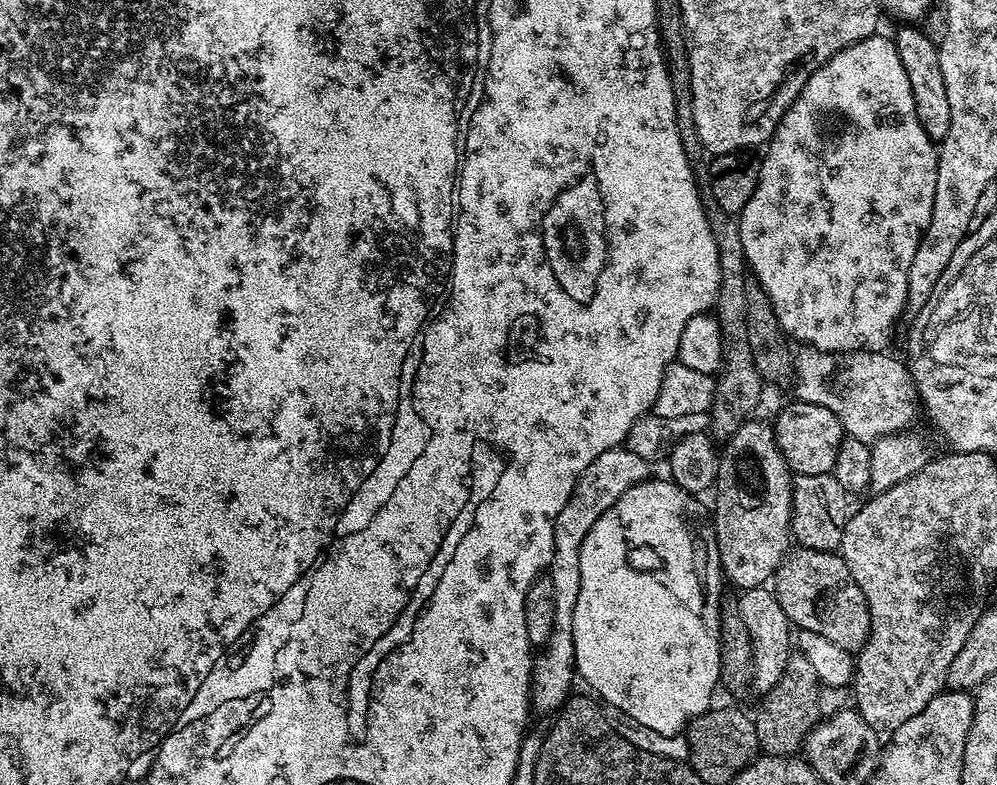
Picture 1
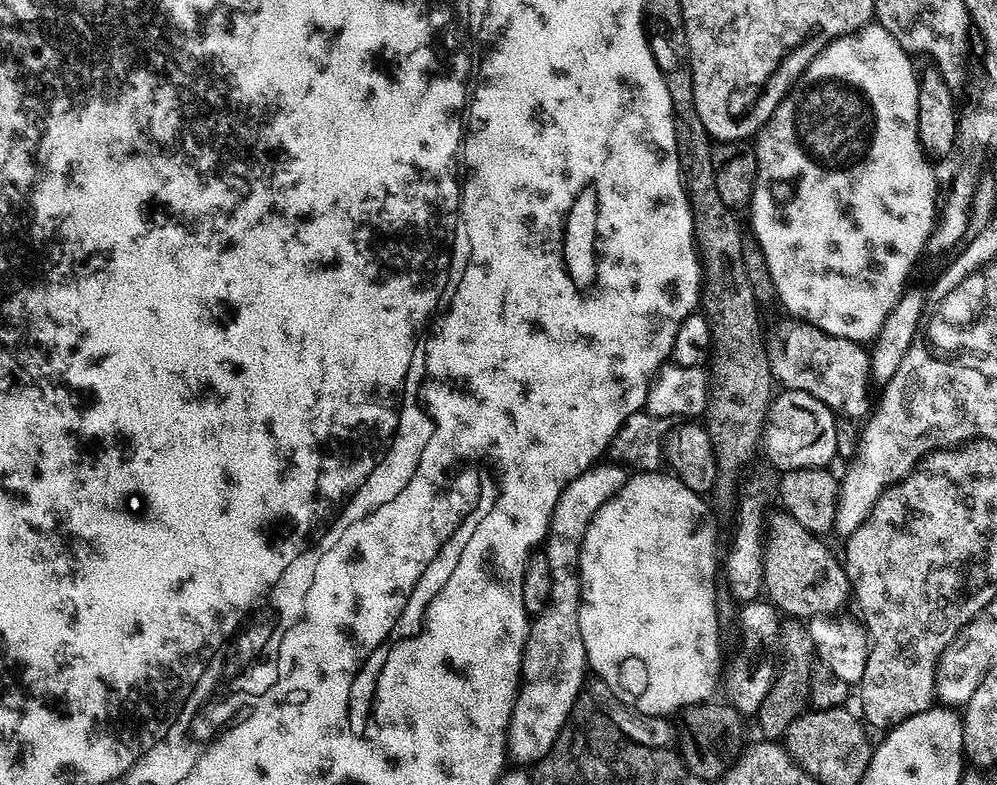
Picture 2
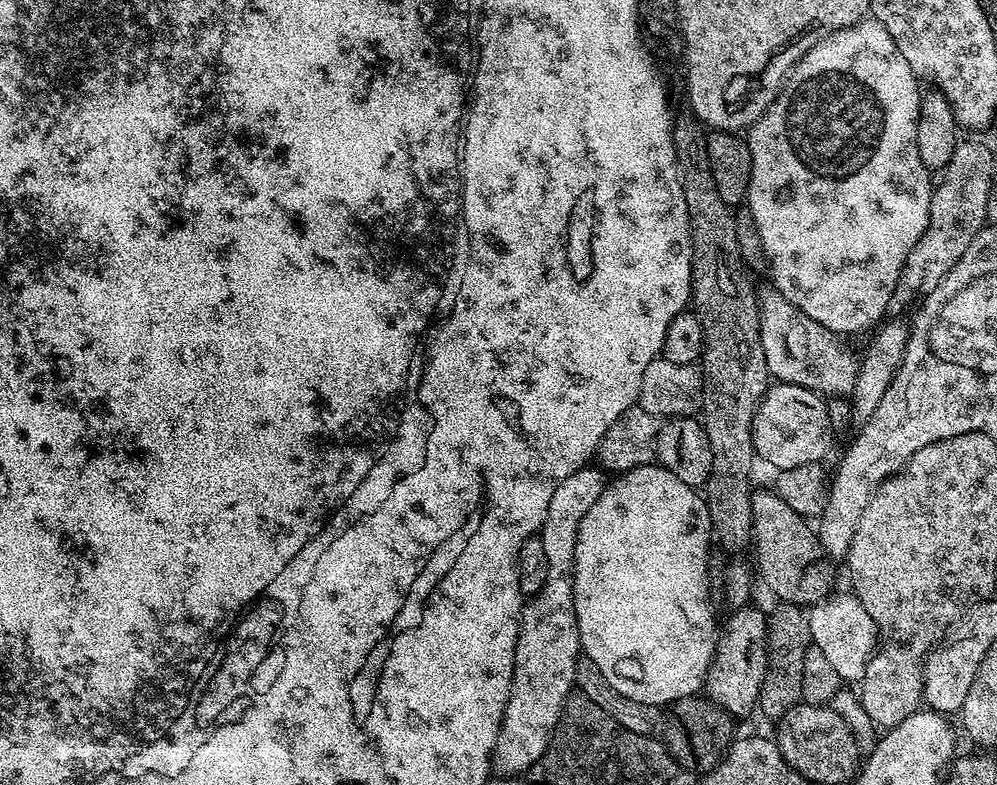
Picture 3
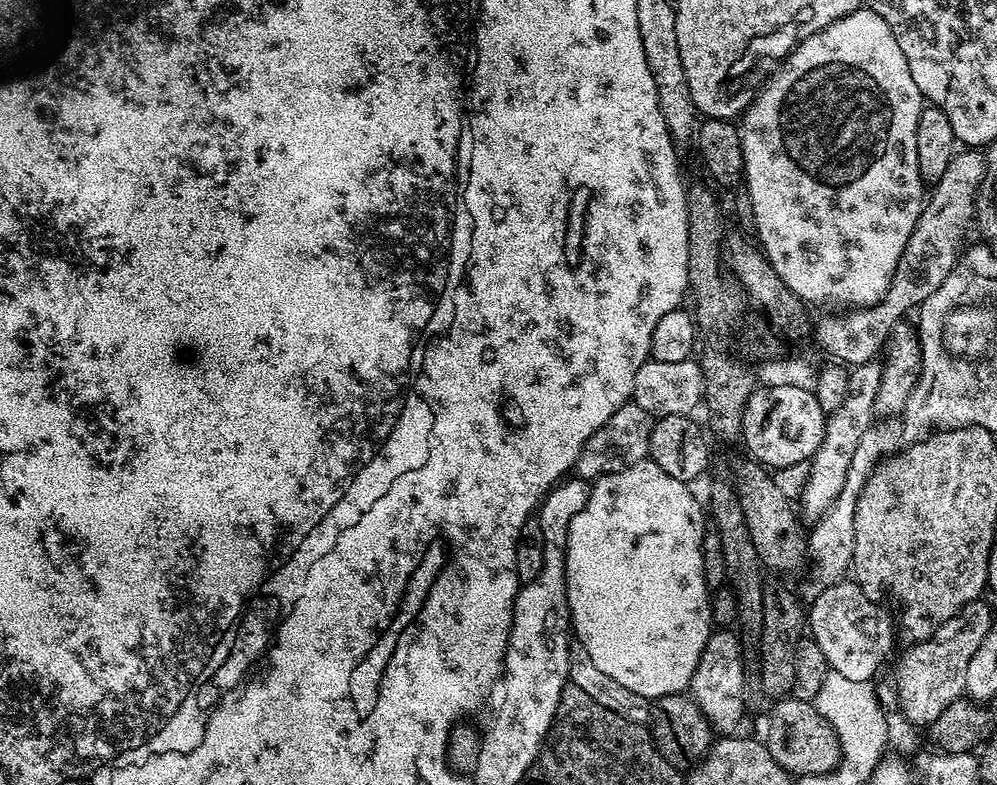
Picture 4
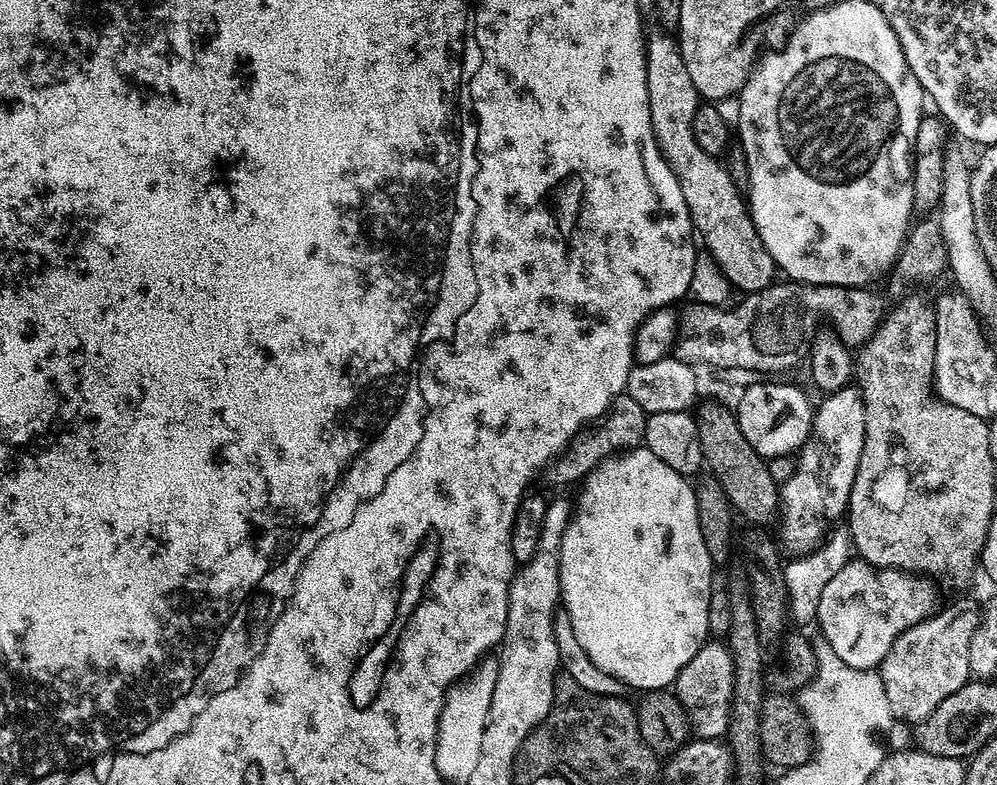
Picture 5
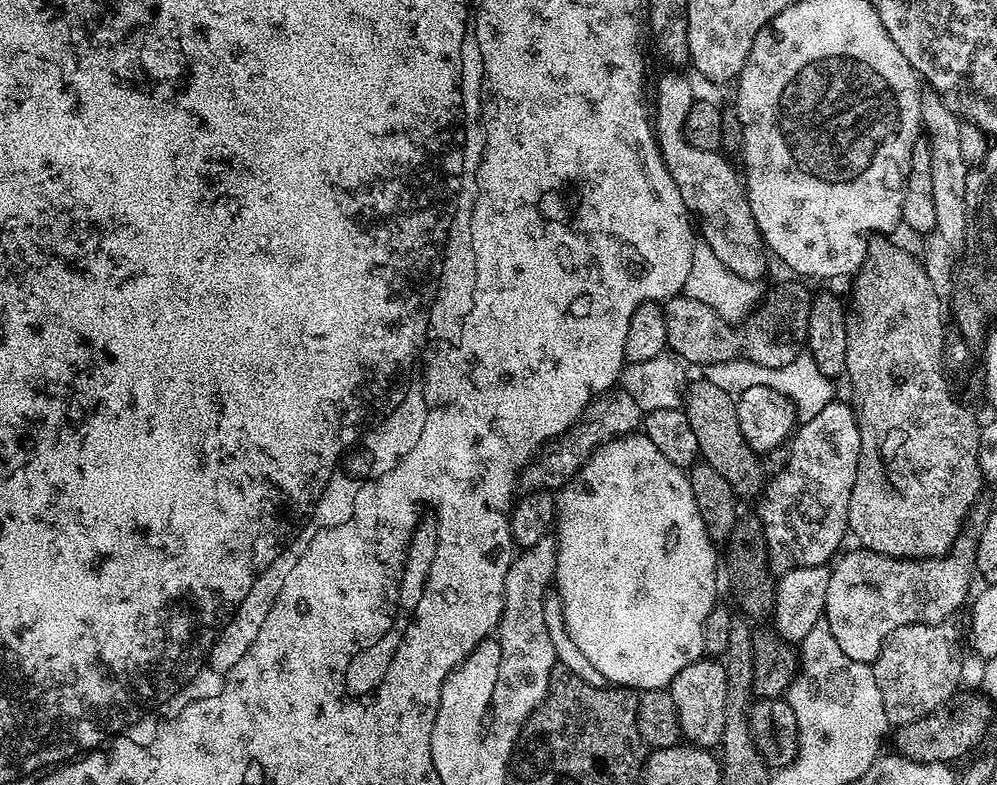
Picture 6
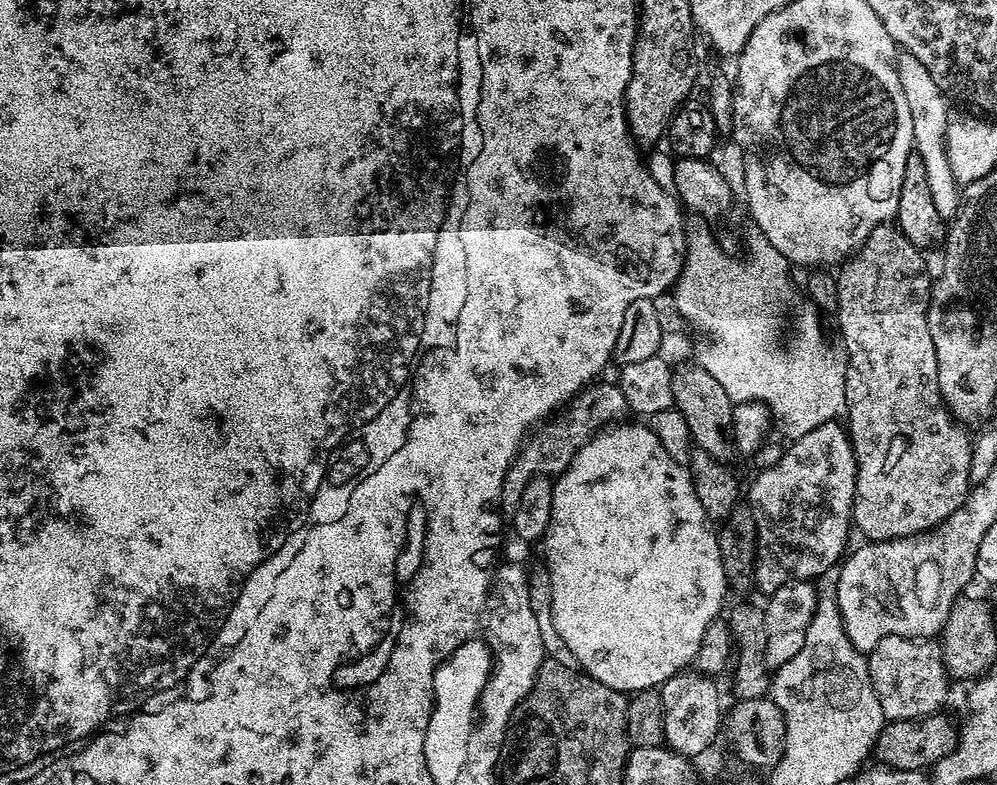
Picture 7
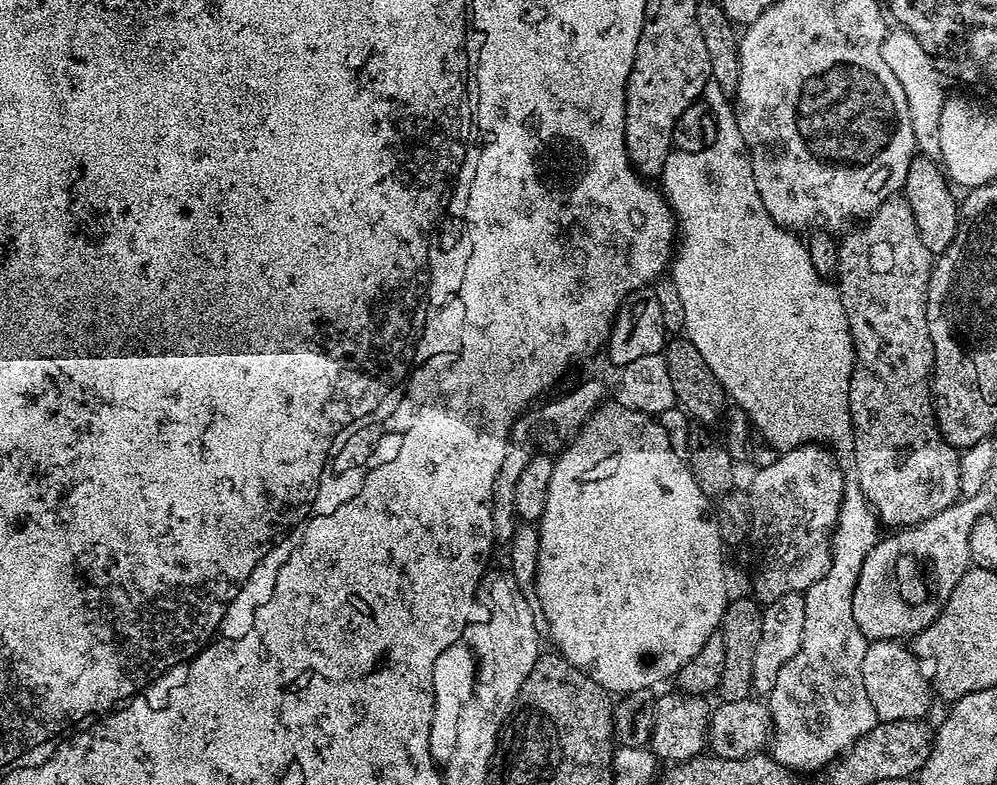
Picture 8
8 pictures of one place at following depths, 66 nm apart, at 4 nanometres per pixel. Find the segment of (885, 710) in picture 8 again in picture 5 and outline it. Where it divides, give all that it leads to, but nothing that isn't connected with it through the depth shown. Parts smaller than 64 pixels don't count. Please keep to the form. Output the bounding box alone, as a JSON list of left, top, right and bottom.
[878,600,981,726]

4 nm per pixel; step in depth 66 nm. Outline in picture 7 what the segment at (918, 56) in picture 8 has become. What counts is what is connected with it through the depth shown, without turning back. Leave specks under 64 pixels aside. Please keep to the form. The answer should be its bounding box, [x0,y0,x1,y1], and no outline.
[898,54,961,222]

